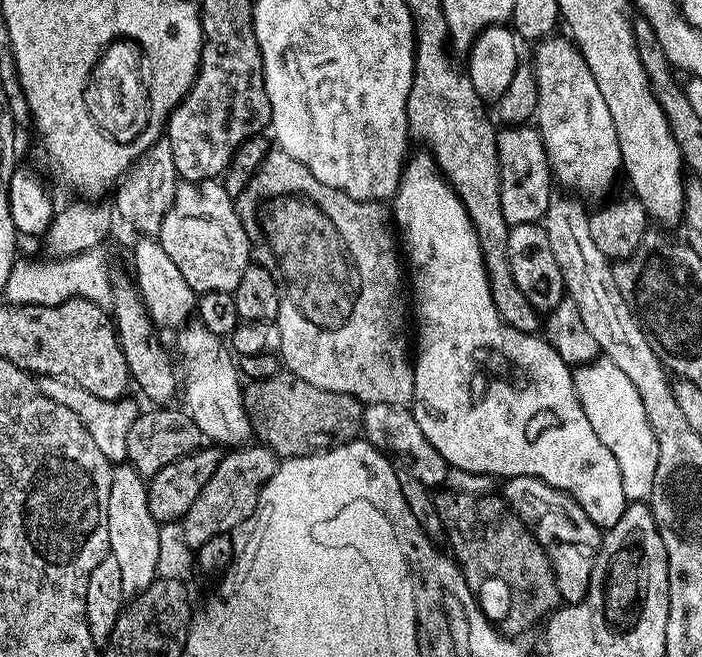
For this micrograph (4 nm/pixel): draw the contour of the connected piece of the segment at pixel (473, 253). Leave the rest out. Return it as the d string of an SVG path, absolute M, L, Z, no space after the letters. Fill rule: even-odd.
M427 154L413 155L405 163L404 173L400 175L400 189L390 201L390 212L394 217L395 227L398 229L399 239L402 241L402 252L406 257L406 272L410 277L410 296L416 299L414 304L414 324L420 327L420 353L415 353L414 367L414 394L410 411L412 417L418 422L422 434L430 441L430 446L442 454L442 458L448 464L449 469L457 472L481 472L493 478L507 478L509 476L533 476L550 486L554 486L559 492L572 496L586 510L586 518L594 522L597 528L607 530L622 518L625 508L630 501L626 498L626 490L622 490L622 470L618 470L618 462L606 446L602 446L602 438L594 434L594 426L590 426L590 418L586 418L586 410L582 410L582 402L576 393L576 378L573 369L557 354L547 340L531 332L519 332L514 326L506 326L494 310L494 298L490 298L490 286L488 275L484 269L484 259L480 243L476 237L474 226L462 206L462 202L456 196L456 192L440 174L435 160ZM452 232L465 232L468 235L468 244L464 244L452 256Z

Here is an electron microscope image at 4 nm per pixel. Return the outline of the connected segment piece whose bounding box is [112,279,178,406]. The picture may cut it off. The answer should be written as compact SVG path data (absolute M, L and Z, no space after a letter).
M117 279L112 289L112 316L116 326L116 336L122 346L122 354L126 354L126 366L131 383L140 387L140 392L156 406L169 403L172 395L178 392L178 372L172 369L166 353L160 349L160 340L156 337L158 328L153 323L147 306L135 283L131 279L126 281Z

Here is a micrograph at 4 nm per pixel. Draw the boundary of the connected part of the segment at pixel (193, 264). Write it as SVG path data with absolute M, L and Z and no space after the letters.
M216 180L177 183L176 197L162 222L158 241L163 250L169 254L171 261L178 266L179 273L186 278L186 282L197 294L210 290L226 290L235 293L238 282L250 263L246 230L242 226L240 214L236 210L236 201L233 196L226 194L223 183Z

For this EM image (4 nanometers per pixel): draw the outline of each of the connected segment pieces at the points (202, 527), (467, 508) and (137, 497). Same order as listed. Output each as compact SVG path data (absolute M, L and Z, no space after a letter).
M240 446L235 450L225 451L214 474L183 516L184 542L189 549L198 550L203 544L210 542L210 538L235 533L254 514L261 490L276 473L278 457L275 452L263 446L252 447Z
M440 490L435 493L434 499L438 517L441 518L442 526L445 528L447 547L456 563L460 565L468 589L472 591L472 596L480 605L484 617L498 626L503 635L509 638L519 637L521 635L519 632L534 627L536 623L539 625L561 607L556 571L552 569L550 558L542 550L532 531L509 508L503 495L475 496L465 492Z
M120 462L112 469L110 506L108 507L108 551L121 569L122 592L126 598L148 589L159 575L160 529L147 502L148 484L131 464Z

